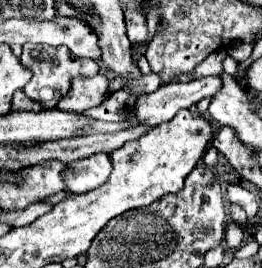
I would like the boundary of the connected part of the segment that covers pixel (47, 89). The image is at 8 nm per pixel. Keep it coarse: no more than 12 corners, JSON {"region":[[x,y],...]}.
{"region":[[25,45],[21,63],[33,73],[25,95],[57,107],[73,77],[95,77],[93,59],[69,49]]}

